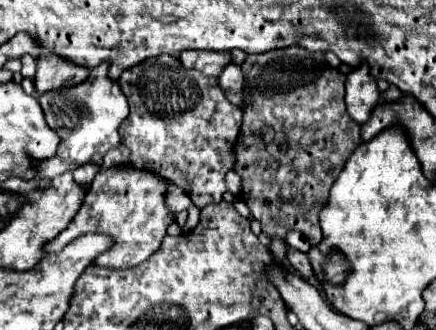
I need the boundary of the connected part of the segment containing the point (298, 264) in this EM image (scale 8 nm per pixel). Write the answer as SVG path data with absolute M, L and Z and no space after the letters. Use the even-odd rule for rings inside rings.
M289 247L287 259L289 259L289 265L291 265L299 275L303 275L305 279L309 279L309 277L313 275L313 267L311 267L311 261L309 261L307 253L301 253L301 251Z

